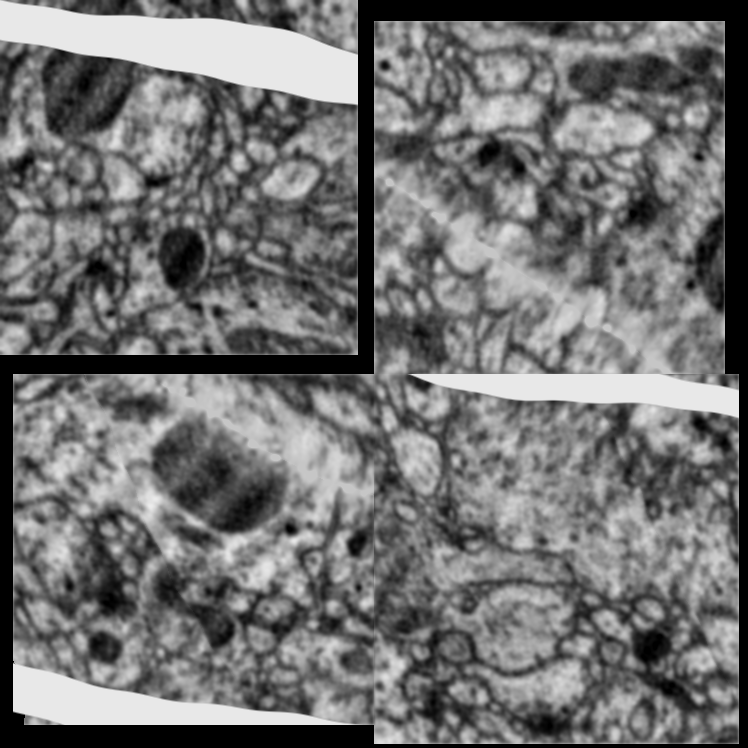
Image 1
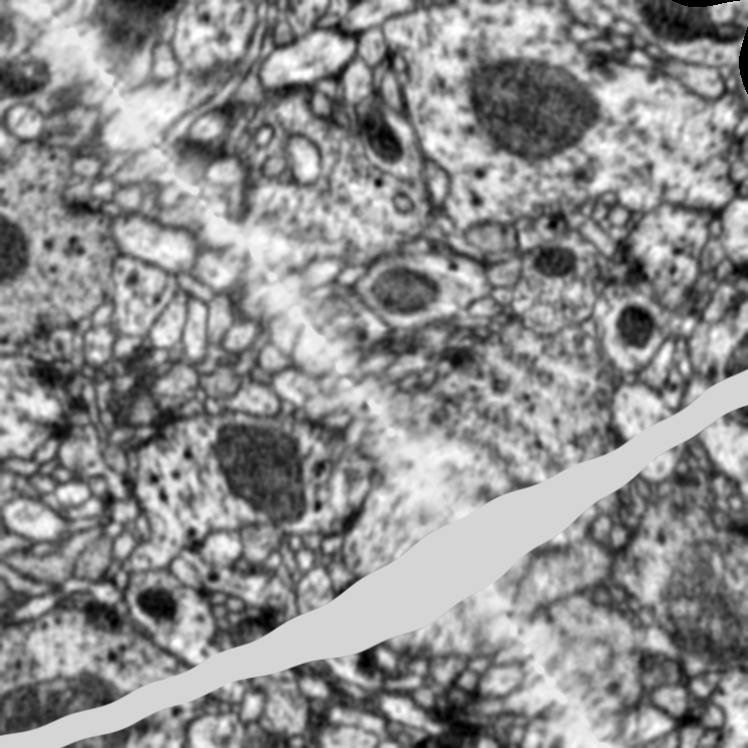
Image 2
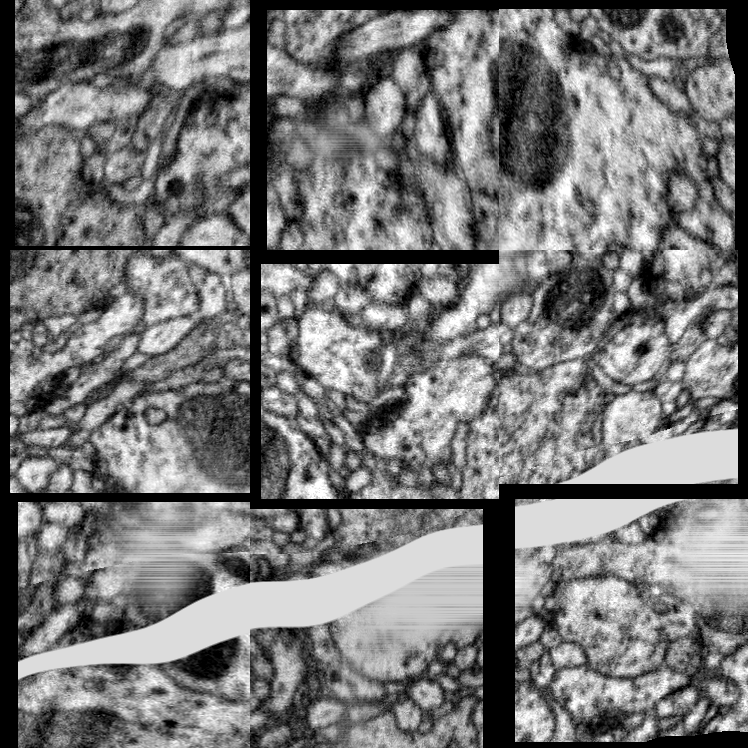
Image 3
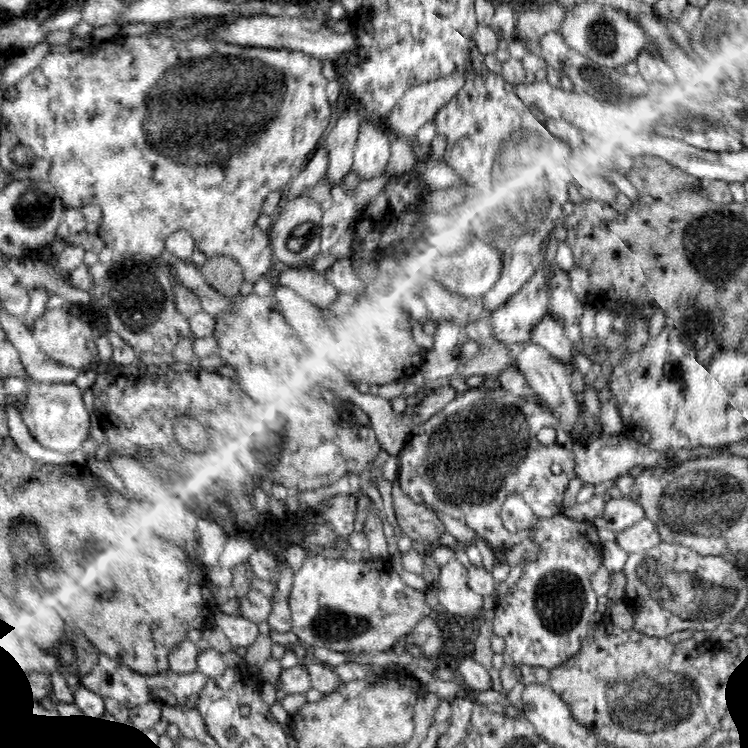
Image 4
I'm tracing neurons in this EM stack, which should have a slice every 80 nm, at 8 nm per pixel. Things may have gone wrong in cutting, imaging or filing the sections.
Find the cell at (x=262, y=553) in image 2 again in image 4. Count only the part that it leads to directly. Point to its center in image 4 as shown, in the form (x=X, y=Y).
(x=419, y=523)

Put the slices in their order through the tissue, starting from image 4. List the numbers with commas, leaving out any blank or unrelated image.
4, 3, 1, 2

